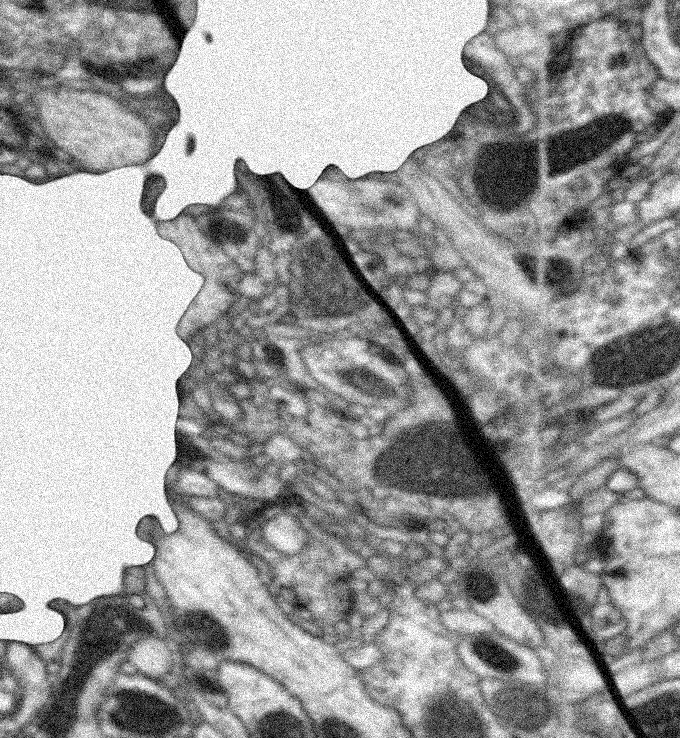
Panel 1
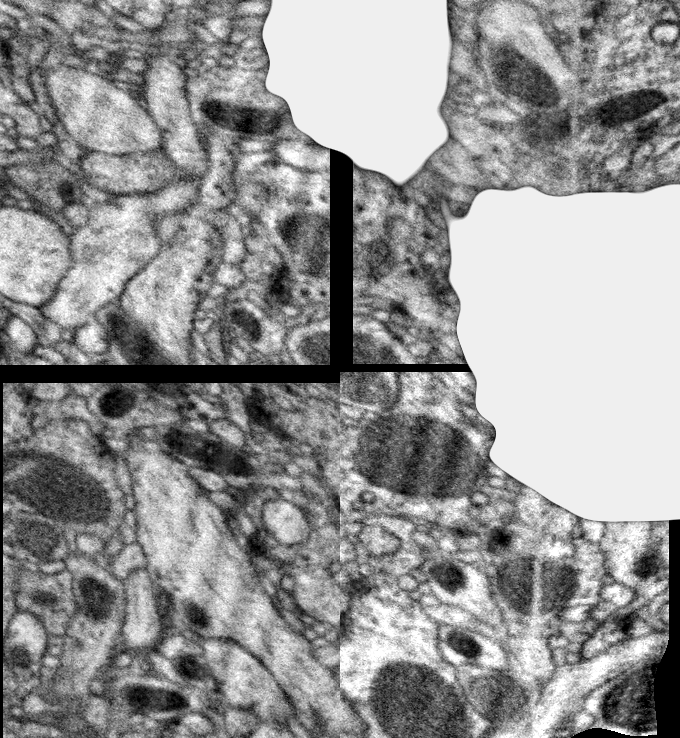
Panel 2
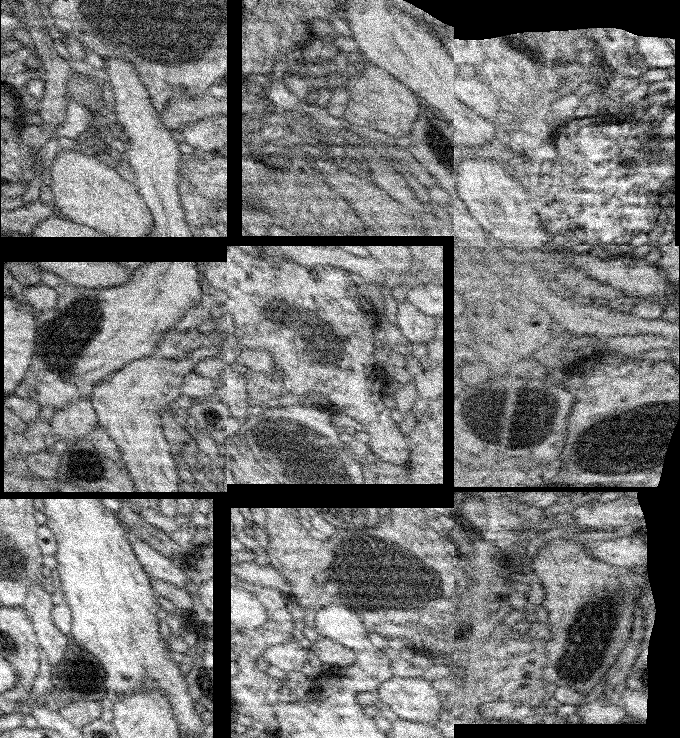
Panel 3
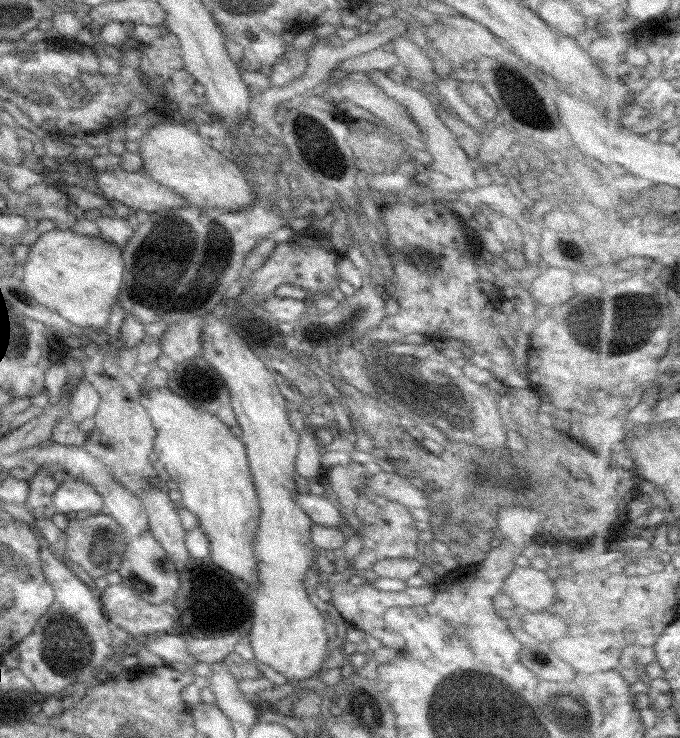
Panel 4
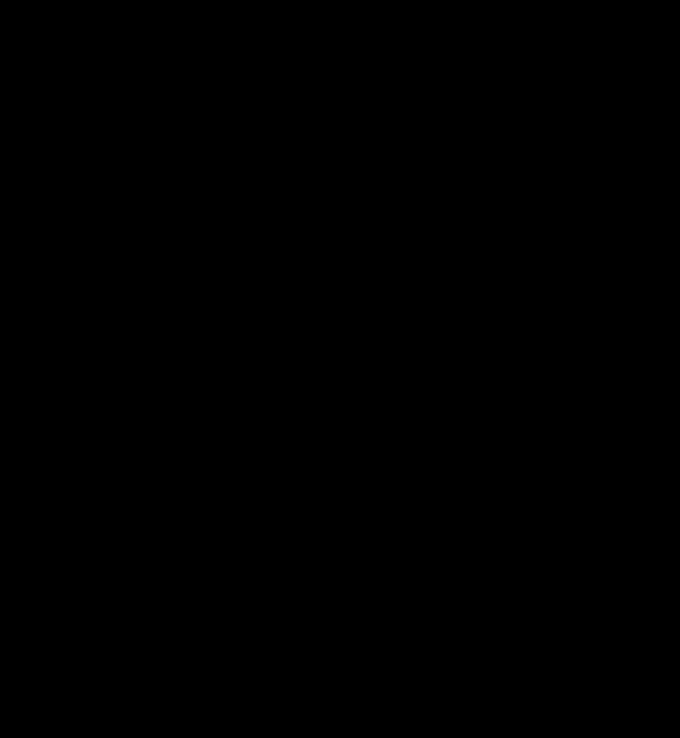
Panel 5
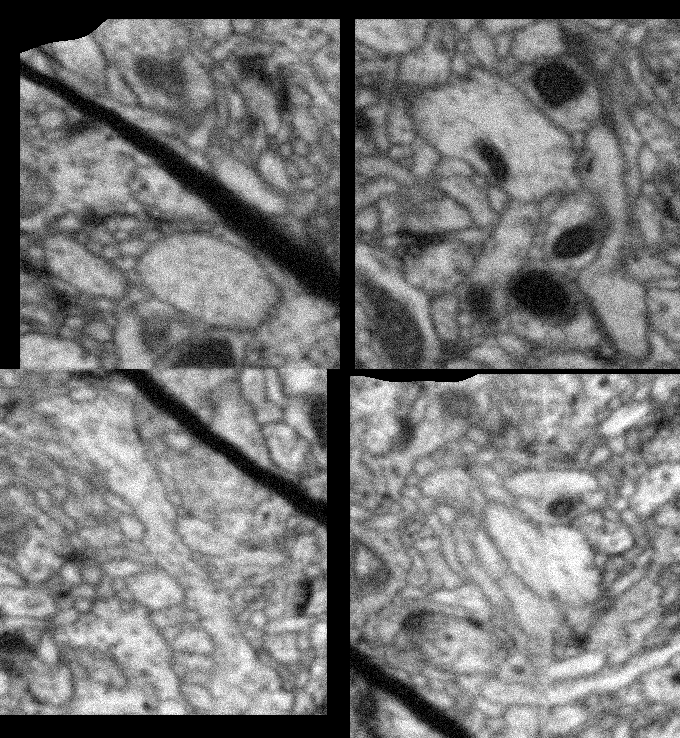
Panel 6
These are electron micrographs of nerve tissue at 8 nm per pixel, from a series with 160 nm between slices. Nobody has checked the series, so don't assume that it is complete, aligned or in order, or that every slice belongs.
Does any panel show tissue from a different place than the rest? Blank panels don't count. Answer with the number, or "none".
none

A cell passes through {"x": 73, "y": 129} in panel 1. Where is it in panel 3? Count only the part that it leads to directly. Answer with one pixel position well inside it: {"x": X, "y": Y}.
{"x": 87, "y": 191}

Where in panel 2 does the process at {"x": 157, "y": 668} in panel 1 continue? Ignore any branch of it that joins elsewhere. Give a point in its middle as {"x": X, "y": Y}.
{"x": 141, "y": 629}

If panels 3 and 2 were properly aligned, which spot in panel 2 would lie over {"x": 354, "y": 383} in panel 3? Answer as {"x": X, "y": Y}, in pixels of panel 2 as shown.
{"x": 420, "y": 286}

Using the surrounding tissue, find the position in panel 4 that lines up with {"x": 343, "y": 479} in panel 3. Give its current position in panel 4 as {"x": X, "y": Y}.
{"x": 457, "y": 408}

